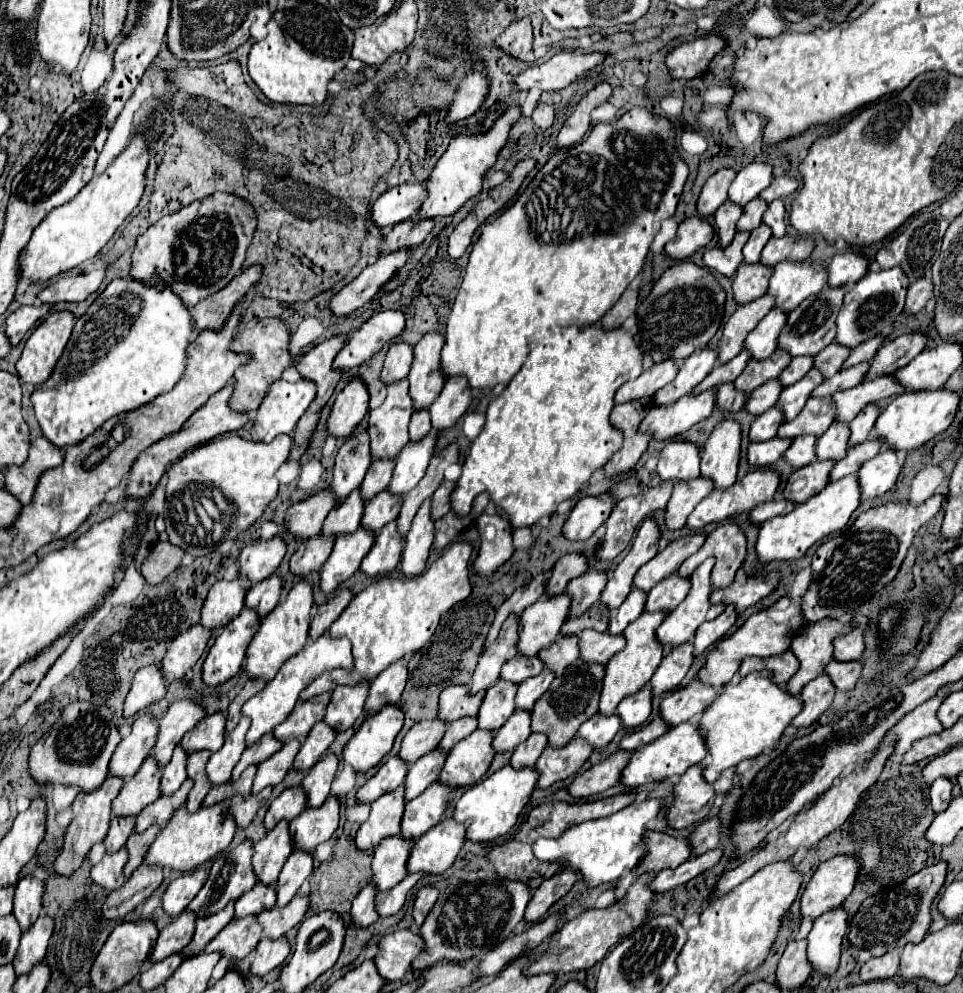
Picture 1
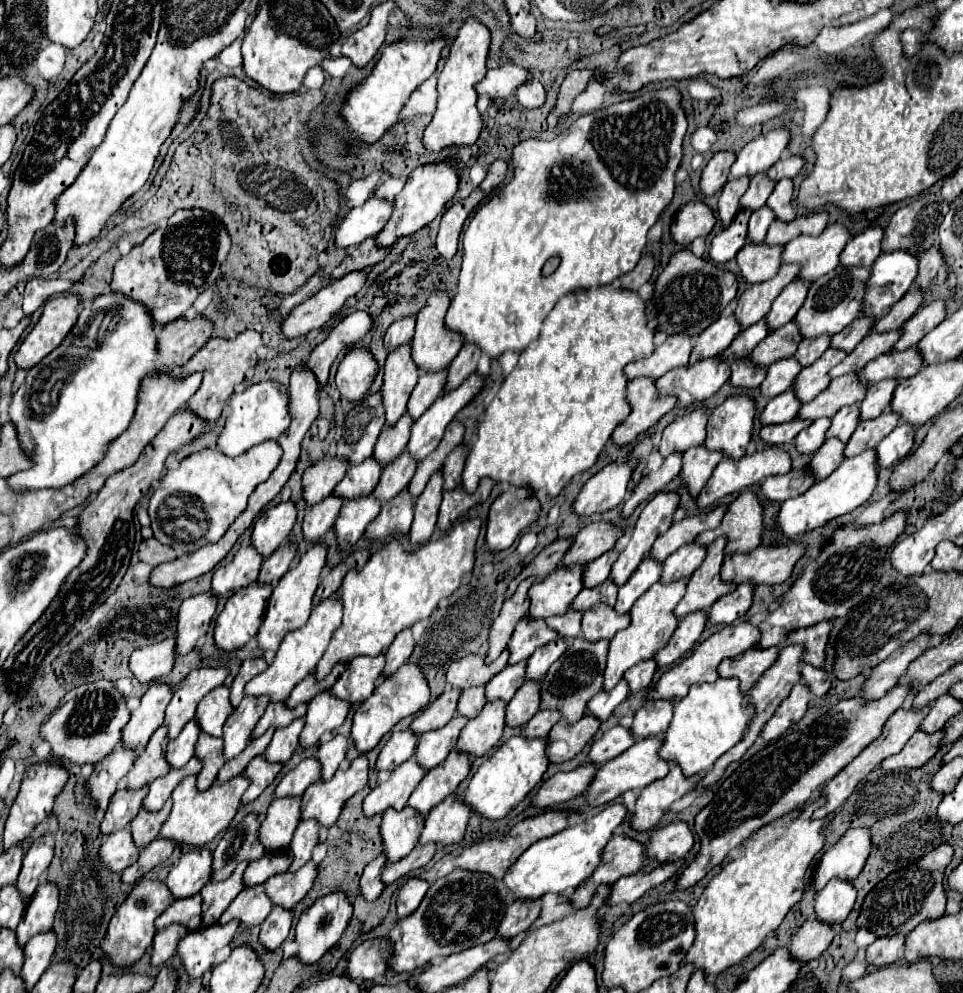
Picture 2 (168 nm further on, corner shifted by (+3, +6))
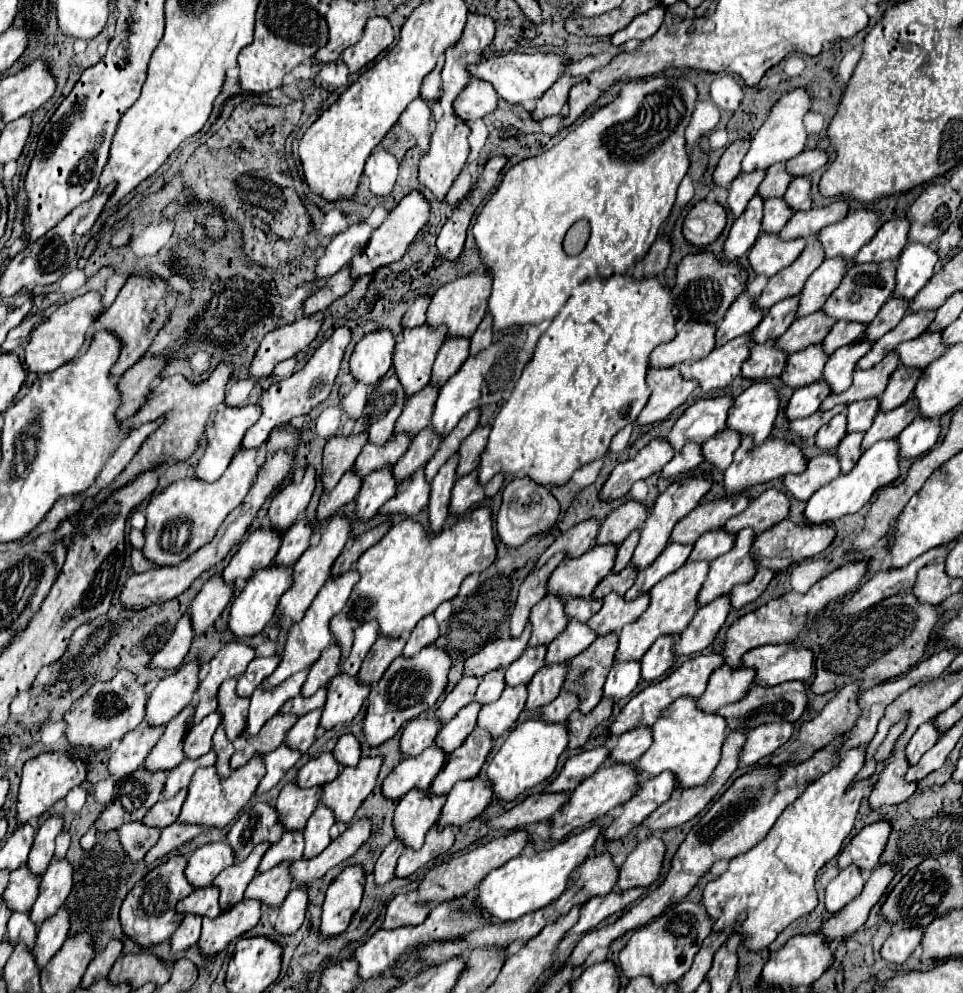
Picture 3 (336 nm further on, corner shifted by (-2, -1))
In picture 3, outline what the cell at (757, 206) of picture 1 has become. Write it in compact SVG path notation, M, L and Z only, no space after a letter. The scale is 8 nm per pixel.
M773 164L769 170L767 170L767 176L765 180L761 182L759 186L759 196L763 200L769 200L769 198L781 198L787 190L791 182L791 176L785 172L785 164Z

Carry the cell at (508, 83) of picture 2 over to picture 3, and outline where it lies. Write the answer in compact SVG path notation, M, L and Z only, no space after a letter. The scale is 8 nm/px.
M471 78L469 86L457 96L453 108L455 114L461 116L465 122L475 122L477 118L483 118L485 114L493 112L497 108L497 102L497 90L489 82Z

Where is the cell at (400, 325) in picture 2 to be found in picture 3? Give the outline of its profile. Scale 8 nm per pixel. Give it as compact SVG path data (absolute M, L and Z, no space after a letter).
M419 298L403 316L401 320L401 326L403 328L417 328L421 324L425 324L425 312L427 312L427 306L429 306L429 298Z

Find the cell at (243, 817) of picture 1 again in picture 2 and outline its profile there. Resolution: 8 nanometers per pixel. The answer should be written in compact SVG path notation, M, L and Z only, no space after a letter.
M256 755L256 757L248 763L248 767L246 767L246 771L244 771L244 775L248 775L248 777L252 779L252 783L250 783L250 787L246 789L246 793L242 795L242 803L250 803L252 799L256 799L256 797L274 781L274 777L280 773L282 765L284 765L284 763L266 761L264 755Z

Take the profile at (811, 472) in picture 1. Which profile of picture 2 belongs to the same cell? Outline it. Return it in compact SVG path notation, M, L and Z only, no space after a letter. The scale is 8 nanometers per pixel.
M826 439L826 443L814 453L810 461L810 471L816 475L816 479L826 479L832 471L838 469L838 465L844 461L844 447L846 443L838 439Z

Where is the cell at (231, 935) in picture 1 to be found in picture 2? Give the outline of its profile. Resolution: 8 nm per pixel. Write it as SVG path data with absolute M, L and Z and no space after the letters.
M260 883L260 885L244 887L238 893L238 897L230 903L230 907L224 911L220 921L240 919L246 927L252 927L252 925L260 925L268 917L270 909L272 909L272 901L266 895L264 883Z

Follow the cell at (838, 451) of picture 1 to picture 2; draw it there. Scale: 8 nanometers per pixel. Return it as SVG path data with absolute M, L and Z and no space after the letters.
M860 403L842 407L834 417L832 417L832 425L826 433L826 437L836 437L840 441L848 441L852 437L852 433L856 431L860 423Z

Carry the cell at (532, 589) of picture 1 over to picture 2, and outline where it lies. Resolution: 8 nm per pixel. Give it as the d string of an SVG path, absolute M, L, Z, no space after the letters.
M566 537L566 539L556 539L554 543L546 545L546 547L522 569L522 573L510 583L510 587L508 587L508 591L506 591L506 597L510 597L524 579L528 579L528 577L532 577L532 575L534 575L536 579L544 579L548 573L552 573L552 571L562 563L562 557L564 557L566 551L572 547L572 541L574 541L574 539Z

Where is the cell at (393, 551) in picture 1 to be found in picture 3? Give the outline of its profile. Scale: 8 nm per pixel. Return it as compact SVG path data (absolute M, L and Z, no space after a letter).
M423 468L415 472L415 476L403 480L397 486L397 494L385 504L379 514L381 516L391 516L391 514L405 514L405 516L417 516L429 500L429 482L425 480Z

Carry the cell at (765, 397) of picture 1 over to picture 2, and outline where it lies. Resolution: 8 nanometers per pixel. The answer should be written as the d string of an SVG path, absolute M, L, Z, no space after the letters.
M786 357L786 359L772 363L768 367L768 375L766 375L764 383L760 385L762 393L766 397L776 397L776 395L788 391L794 385L800 371L802 371L802 365L796 361L796 357Z

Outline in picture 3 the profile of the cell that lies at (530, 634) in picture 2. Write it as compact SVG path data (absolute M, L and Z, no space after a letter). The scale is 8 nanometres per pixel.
M547 594L533 610L531 610L531 618L529 618L531 626L533 626L533 634L529 640L529 648L535 646L543 646L553 642L563 630L565 624L569 622L565 612L563 612L563 602L561 598Z

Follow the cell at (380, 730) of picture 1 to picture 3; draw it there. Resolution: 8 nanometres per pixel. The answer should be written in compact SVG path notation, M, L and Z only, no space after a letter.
M425 646L413 658L395 658L383 678L373 684L369 694L369 706L363 720L363 734L371 746L379 746L385 740L393 738L405 722L411 722L419 714L431 710L447 686L447 672L451 668L451 660L447 652L437 646Z

